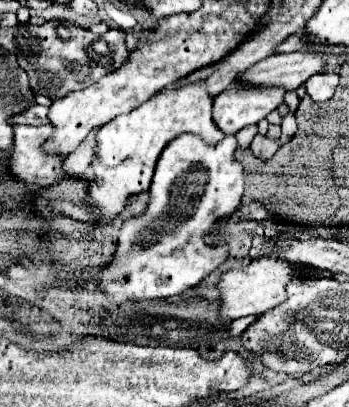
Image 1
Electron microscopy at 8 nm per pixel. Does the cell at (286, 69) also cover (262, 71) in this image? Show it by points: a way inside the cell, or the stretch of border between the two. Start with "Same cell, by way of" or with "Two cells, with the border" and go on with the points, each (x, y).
Same cell, by way of (273, 73)

